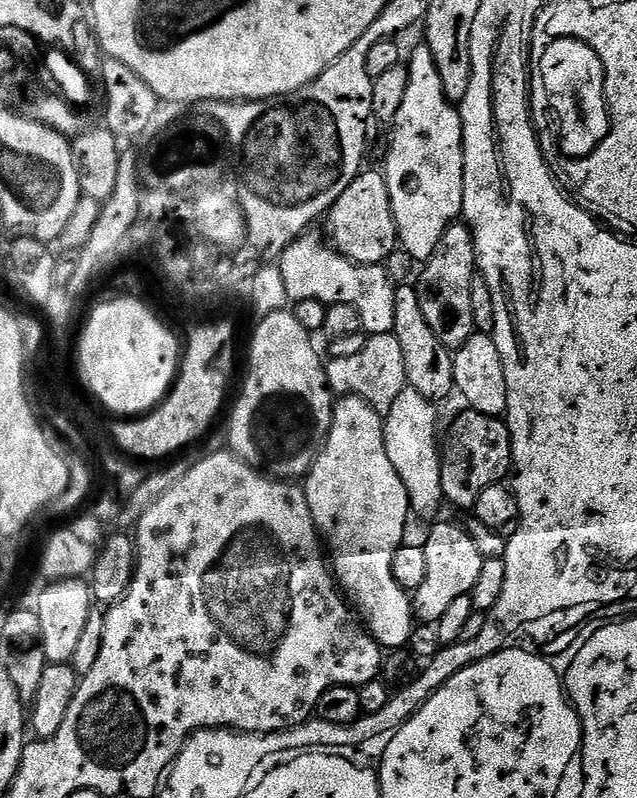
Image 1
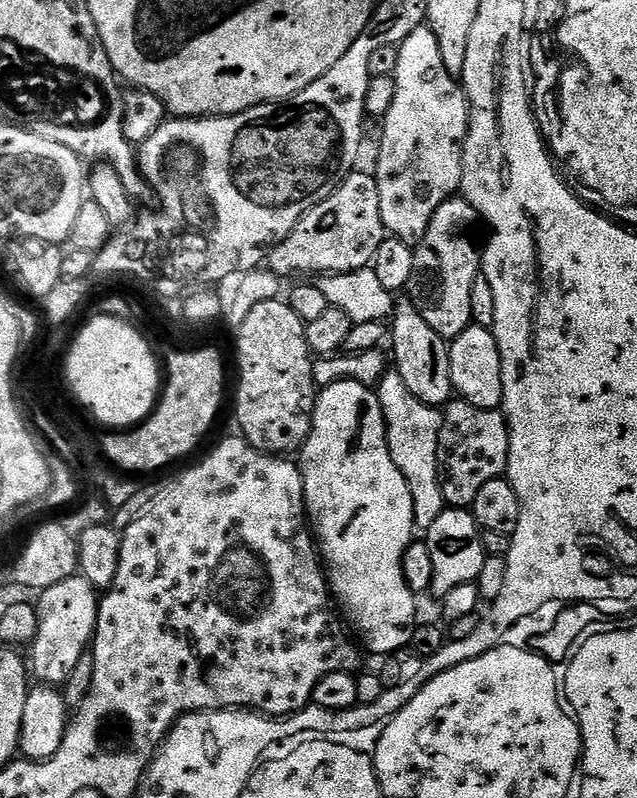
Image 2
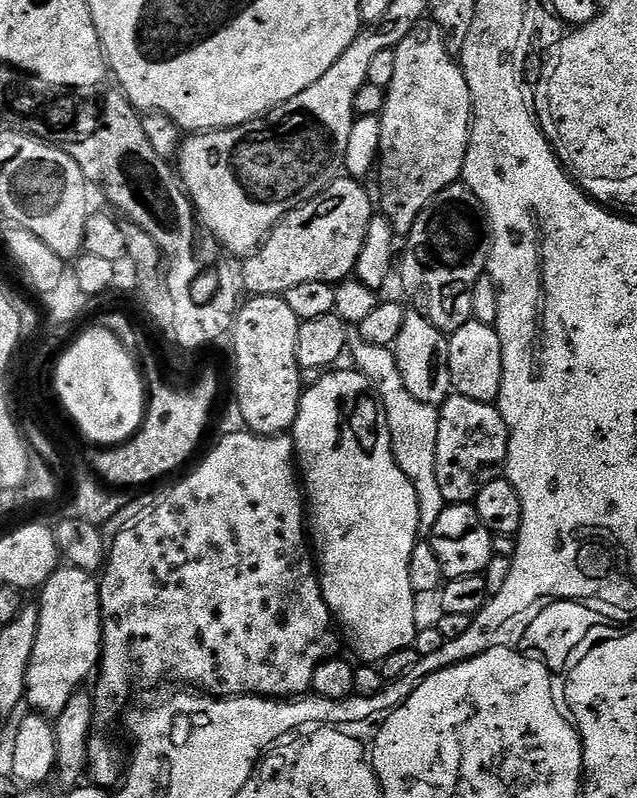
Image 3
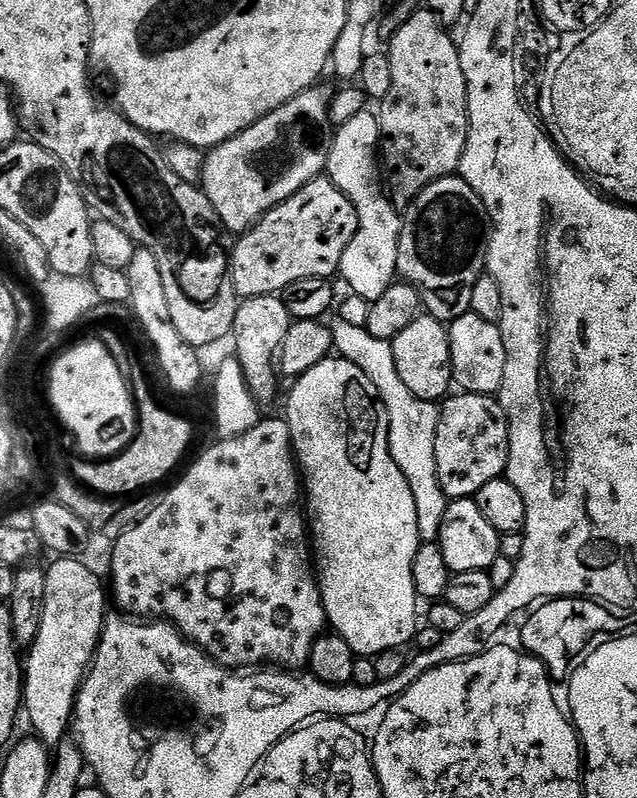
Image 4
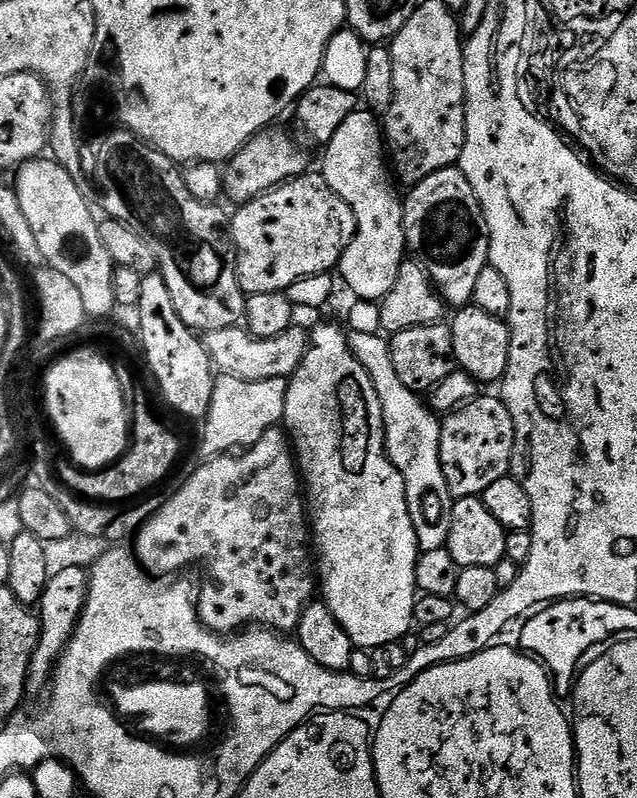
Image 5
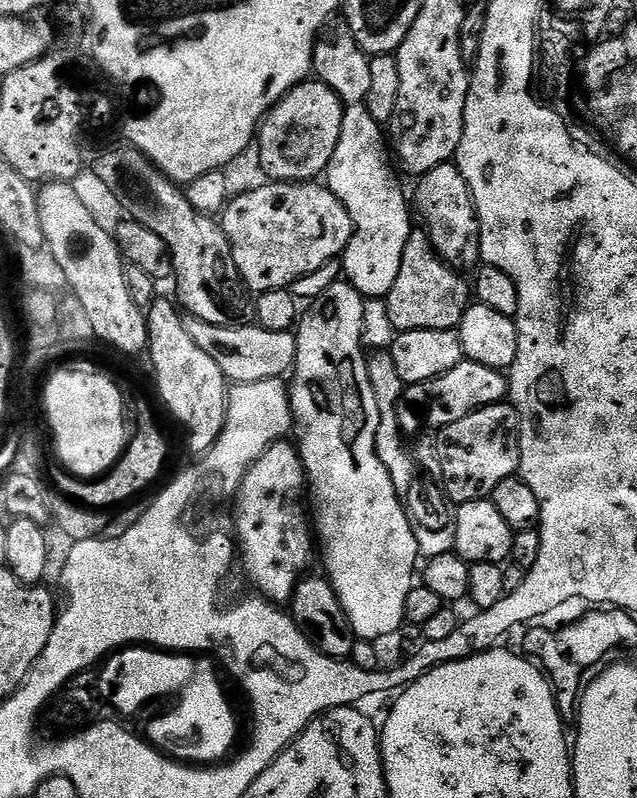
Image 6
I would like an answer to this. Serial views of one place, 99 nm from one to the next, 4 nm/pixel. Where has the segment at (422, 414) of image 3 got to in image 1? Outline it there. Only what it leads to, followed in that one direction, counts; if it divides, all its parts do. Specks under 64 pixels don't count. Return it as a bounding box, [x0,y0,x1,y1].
[384,387,444,521]

